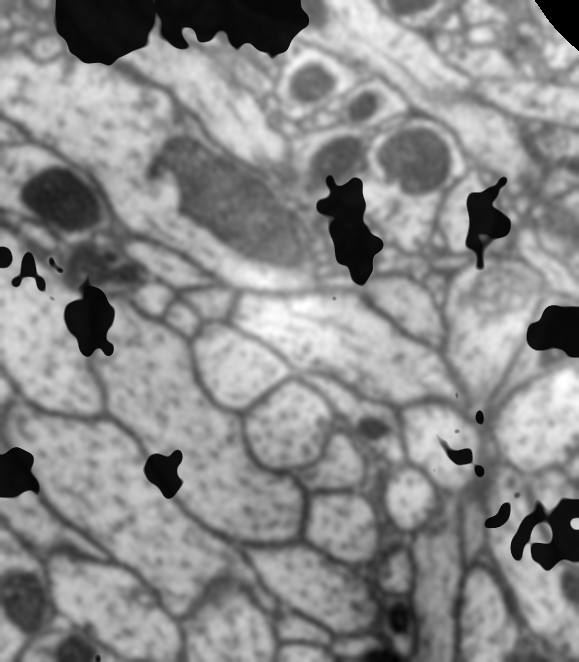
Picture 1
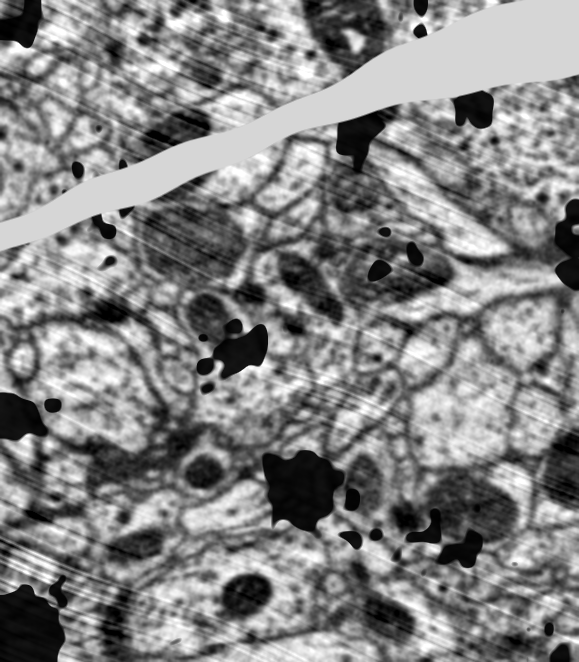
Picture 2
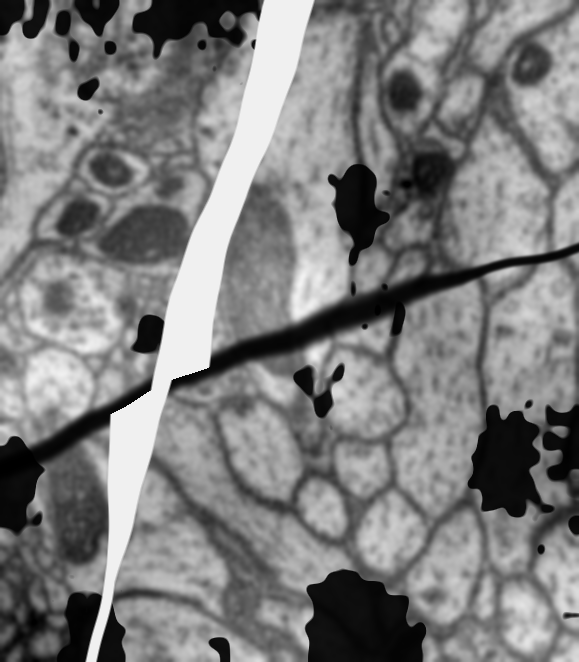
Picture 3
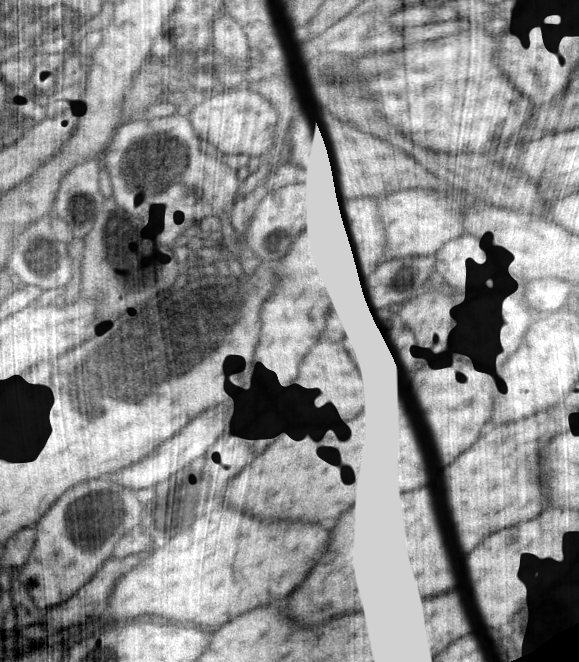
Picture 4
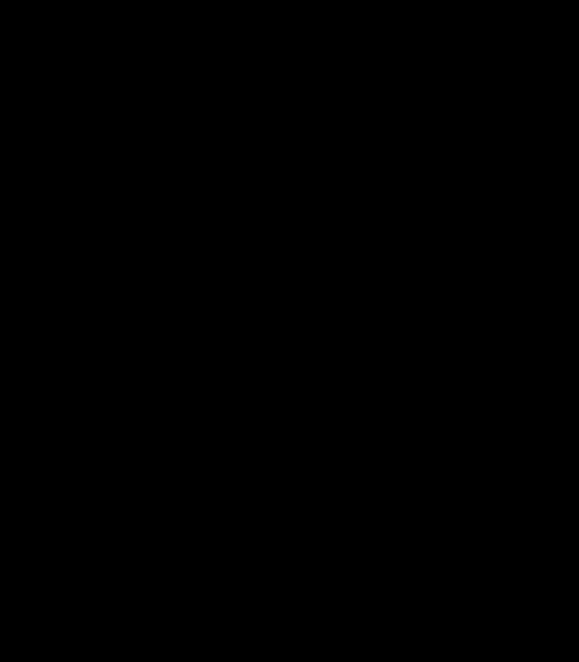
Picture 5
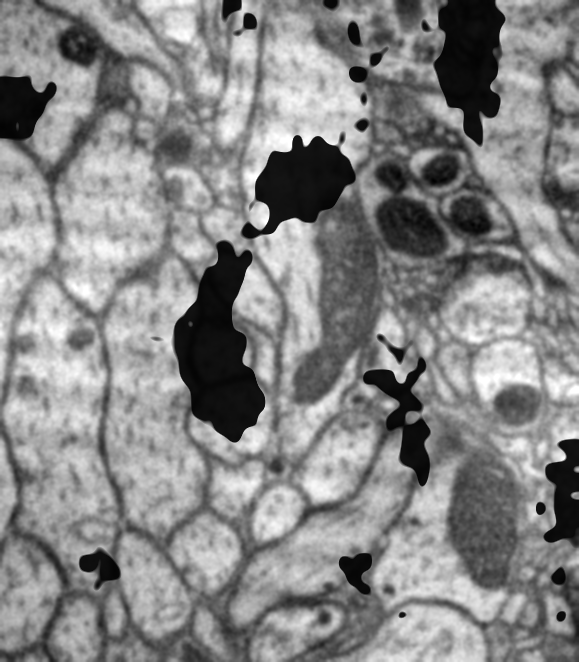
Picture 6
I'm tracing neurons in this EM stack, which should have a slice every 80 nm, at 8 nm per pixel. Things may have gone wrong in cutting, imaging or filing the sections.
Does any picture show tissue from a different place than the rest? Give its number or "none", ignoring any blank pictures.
2

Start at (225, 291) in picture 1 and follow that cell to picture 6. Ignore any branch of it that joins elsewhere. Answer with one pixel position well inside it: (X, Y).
(226, 227)

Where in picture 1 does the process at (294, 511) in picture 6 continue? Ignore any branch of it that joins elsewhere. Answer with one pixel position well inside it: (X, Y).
(412, 501)

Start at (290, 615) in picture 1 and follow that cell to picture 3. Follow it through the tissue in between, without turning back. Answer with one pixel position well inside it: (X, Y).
(451, 580)

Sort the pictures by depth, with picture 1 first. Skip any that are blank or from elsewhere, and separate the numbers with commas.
1, 4, 3, 6

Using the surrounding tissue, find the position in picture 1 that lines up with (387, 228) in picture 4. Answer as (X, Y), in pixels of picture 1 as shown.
(413, 396)

